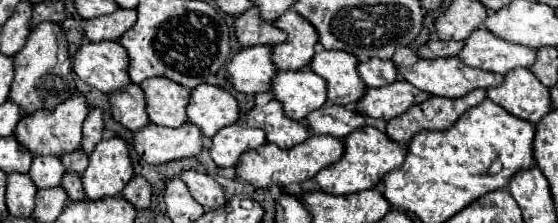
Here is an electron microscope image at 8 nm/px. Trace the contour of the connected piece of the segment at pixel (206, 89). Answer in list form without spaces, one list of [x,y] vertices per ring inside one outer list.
[[[202,84],[190,92],[186,116],[188,122],[198,126],[206,138],[212,138],[216,130],[238,120],[238,102],[226,90]]]

